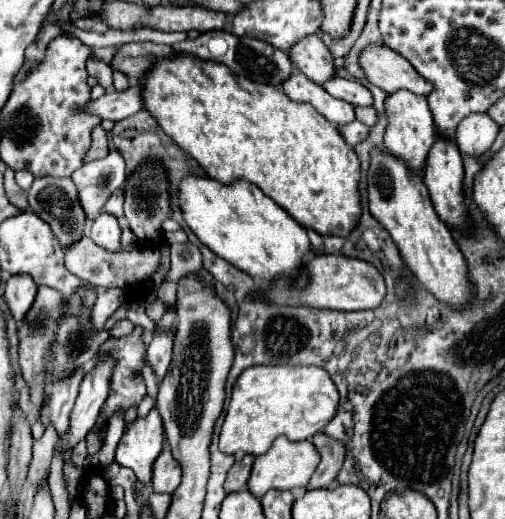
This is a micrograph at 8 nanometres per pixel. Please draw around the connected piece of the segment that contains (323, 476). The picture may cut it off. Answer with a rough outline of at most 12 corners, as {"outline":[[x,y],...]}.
{"outline":[[313,436],[321,462],[305,490],[329,488],[343,464],[343,446]]}

